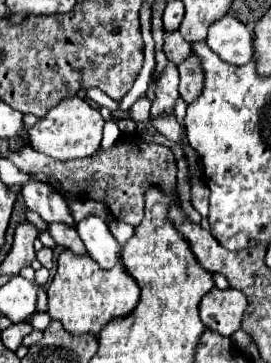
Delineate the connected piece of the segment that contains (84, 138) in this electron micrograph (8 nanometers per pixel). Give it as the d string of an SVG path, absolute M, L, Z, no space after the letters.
M78 95L66 97L54 109L50 109L44 119L40 119L34 127L28 129L30 147L38 153L44 153L44 155L60 159L60 161L90 157L100 149L102 125L104 125L104 117L100 115L100 111L96 107L92 107L88 101L80 99Z

